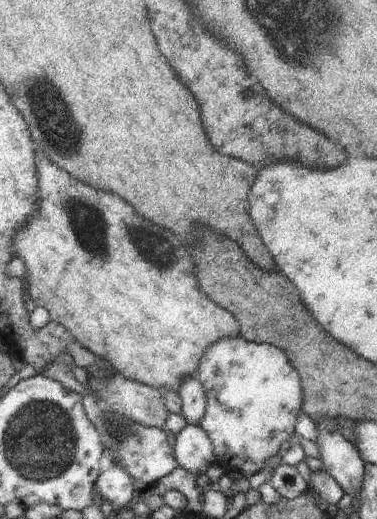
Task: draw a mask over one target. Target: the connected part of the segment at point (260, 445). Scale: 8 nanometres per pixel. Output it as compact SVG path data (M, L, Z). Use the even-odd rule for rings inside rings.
M240 336L222 338L203 351L193 377L205 389L205 410L199 426L212 444L216 465L248 478L262 471L270 457L281 454L280 443L288 441L295 433L294 423L301 412L302 397L299 375L281 349L270 344L249 342Z

